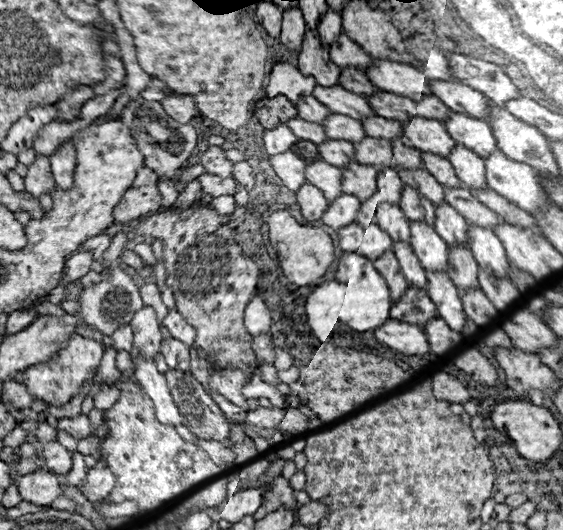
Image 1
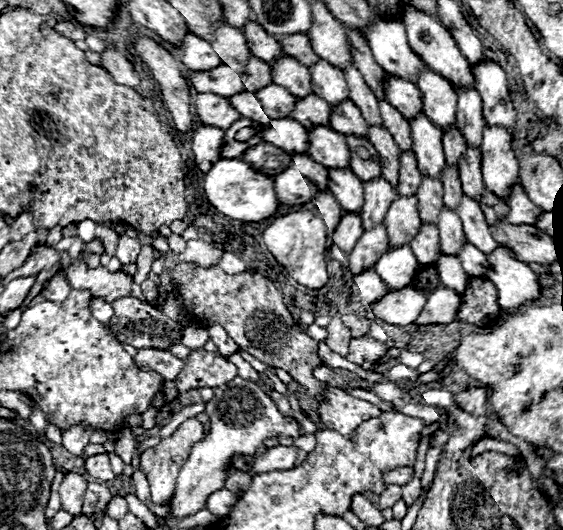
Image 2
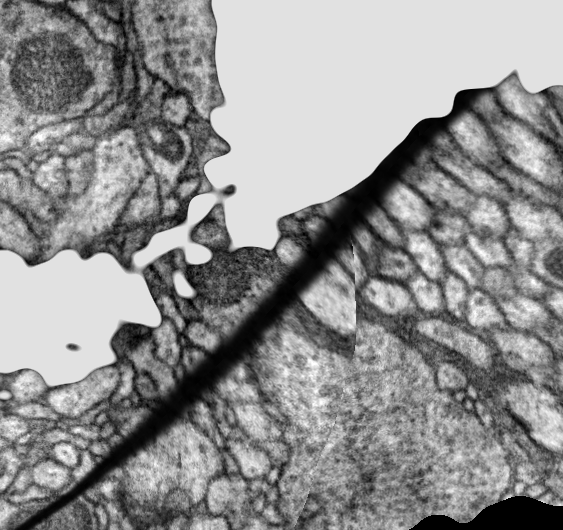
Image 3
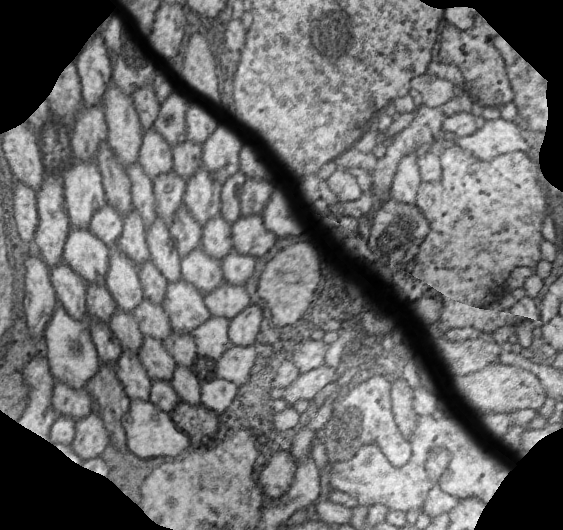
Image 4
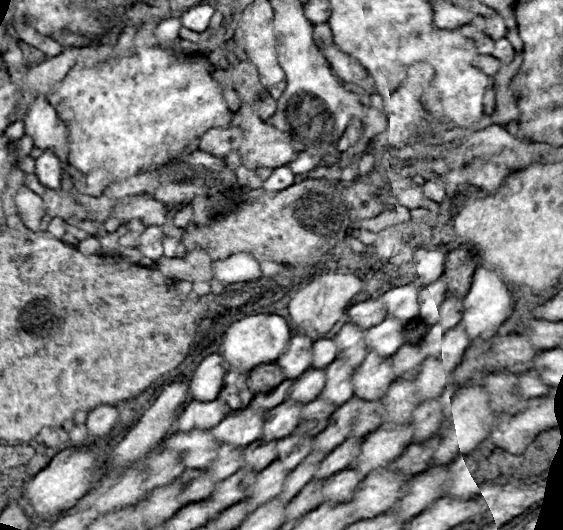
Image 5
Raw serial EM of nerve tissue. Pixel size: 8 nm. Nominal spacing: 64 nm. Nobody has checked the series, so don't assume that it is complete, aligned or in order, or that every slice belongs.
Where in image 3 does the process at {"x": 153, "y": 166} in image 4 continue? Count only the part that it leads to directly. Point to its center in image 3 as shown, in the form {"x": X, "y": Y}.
{"x": 489, "y": 219}

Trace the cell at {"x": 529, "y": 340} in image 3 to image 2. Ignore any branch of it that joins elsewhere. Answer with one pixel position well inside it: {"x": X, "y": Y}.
{"x": 154, "y": 12}

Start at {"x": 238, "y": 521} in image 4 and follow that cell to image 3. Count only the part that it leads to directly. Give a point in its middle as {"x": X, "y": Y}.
{"x": 190, "y": 28}

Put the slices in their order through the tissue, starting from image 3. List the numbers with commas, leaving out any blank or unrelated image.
3, 1, 2, 5, 4

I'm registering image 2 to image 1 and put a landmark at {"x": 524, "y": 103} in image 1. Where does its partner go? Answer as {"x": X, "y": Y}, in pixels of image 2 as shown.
{"x": 469, "y": 42}

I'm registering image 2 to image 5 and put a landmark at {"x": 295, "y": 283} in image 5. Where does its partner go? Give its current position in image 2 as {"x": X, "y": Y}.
{"x": 261, "y": 258}

